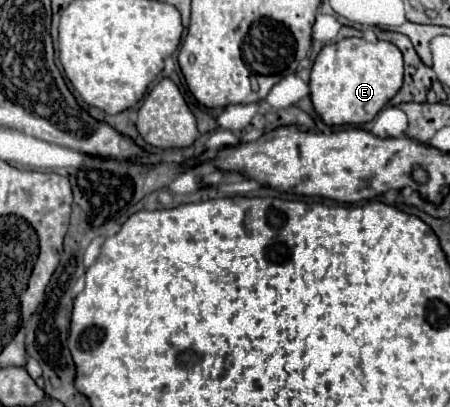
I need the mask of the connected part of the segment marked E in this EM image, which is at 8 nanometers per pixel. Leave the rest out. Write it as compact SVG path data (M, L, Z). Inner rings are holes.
M344 38L324 46L316 56L310 74L310 98L328 126L366 124L394 98L402 86L402 76L402 52L392 42Z

